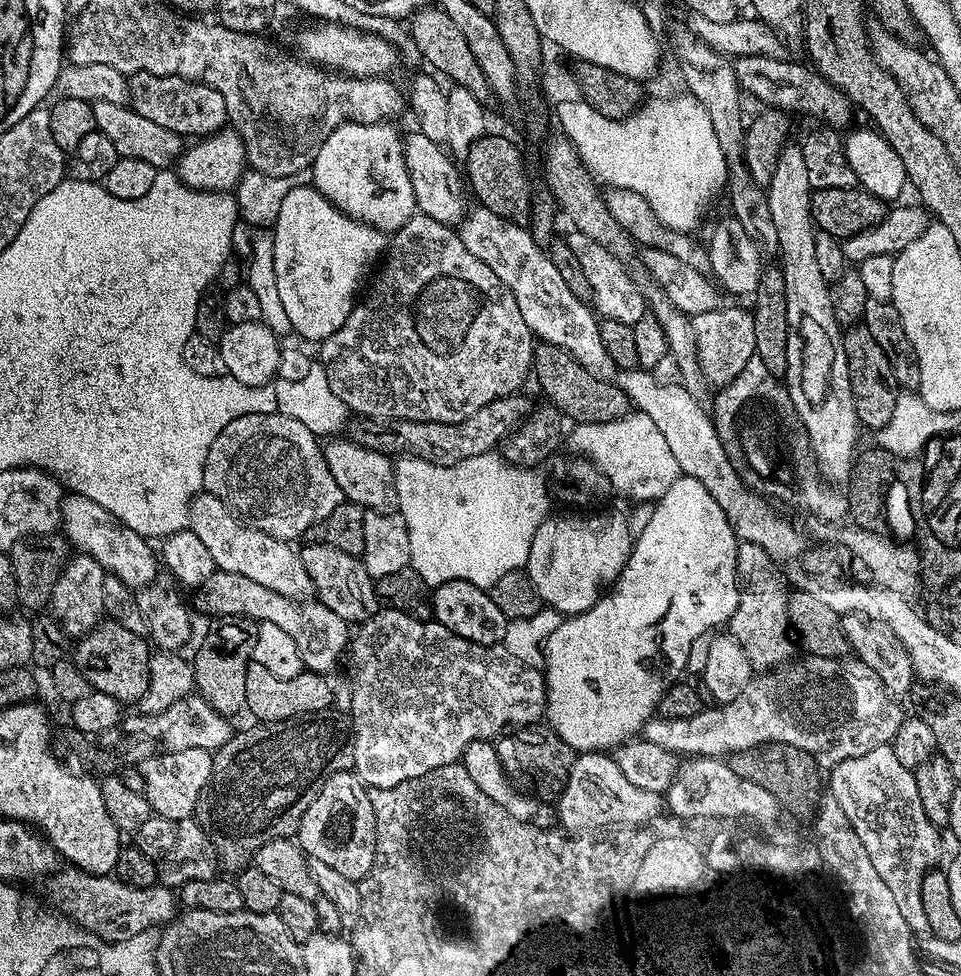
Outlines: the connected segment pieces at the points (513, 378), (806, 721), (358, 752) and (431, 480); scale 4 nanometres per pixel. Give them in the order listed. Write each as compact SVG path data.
M417 214L411 216L407 222L396 232L391 233L386 255L382 260L382 267L375 273L376 281L368 293L363 293L359 302L353 303L352 312L345 316L342 330L338 330L330 338L326 338L319 345L320 355L318 360L324 365L326 377L329 378L330 389L347 406L349 413L369 420L413 420L414 422L462 422L470 418L470 414L482 410L490 402L503 396L519 393L524 384L524 379L529 379L532 372L532 350L534 337L530 326L526 326L522 318L522 310L518 310L518 302L514 302L514 294L462 242L459 231L455 227L438 222L434 218Z
M805 655L803 659L753 675L746 690L742 690L742 694L738 694L734 702L721 704L717 708L701 707L700 712L694 714L694 718L647 720L642 729L643 739L649 740L654 746L662 746L662 750L675 752L680 758L720 758L725 754L758 747L760 744L784 743L812 755L817 765L824 770L830 770L838 762L846 762L846 758L858 758L860 754L870 754L870 750L878 746L891 744L899 724L906 716L904 712L900 713L900 708L896 705L899 703L884 691L882 682L870 666L855 658L835 660Z
M381 607L369 620L355 629L350 640L350 660L352 656L352 733L354 734L354 771L368 788L389 788L398 786L398 782L406 782L410 778L418 778L438 766L457 763L463 757L466 746L479 740L496 738L503 728L512 730L525 726L536 726L545 719L548 707L548 689L544 686L544 673L540 668L532 668L529 664L518 662L514 654L503 644L479 644L470 642L454 630L446 630L435 618L408 616L393 608Z
M499 451L483 452L474 458L466 458L457 464L442 466L434 462L426 462L422 458L403 455L395 461L394 478L396 479L396 502L395 507L400 513L400 517L406 522L406 530L410 534L410 558L408 563L411 568L420 575L422 582L429 586L435 586L442 582L454 582L455 580L465 580L474 586L485 590L491 590L494 582L502 578L502 574L519 572L527 565L530 558L530 542L534 542L534 534L543 520L548 519L550 509L548 509L548 500L550 501L550 484L542 471L535 467L520 467L516 464L508 463Z

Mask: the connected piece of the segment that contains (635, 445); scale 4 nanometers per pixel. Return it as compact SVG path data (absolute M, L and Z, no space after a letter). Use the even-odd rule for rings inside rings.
M632 410L627 416L614 422L605 424L576 424L572 432L573 453L587 456L592 463L596 464L606 474L613 489L617 493L621 492L624 496L629 496L632 502L655 502L674 486L676 477L681 475L678 462L674 462L674 453L670 451L670 446L666 438L662 438L662 433L658 431L658 426L654 426L654 421L646 418L646 414Z

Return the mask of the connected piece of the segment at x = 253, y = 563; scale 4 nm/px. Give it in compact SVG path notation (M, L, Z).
M201 490L192 497L188 507L188 528L198 534L206 550L210 550L210 558L214 558L219 571L243 574L291 600L303 600L313 595L310 574L306 574L306 566L302 566L299 551L289 541L279 540L241 522L231 508L214 498L214 494Z

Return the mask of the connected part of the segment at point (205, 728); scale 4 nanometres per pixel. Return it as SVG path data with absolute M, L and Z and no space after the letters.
M192 692L158 715L141 712L134 712L130 716L125 715L120 728L125 735L139 736L159 743L161 749L166 752L190 749L206 749L214 752L217 748L221 748L232 735L230 724L231 721L227 717L214 710L197 693Z

